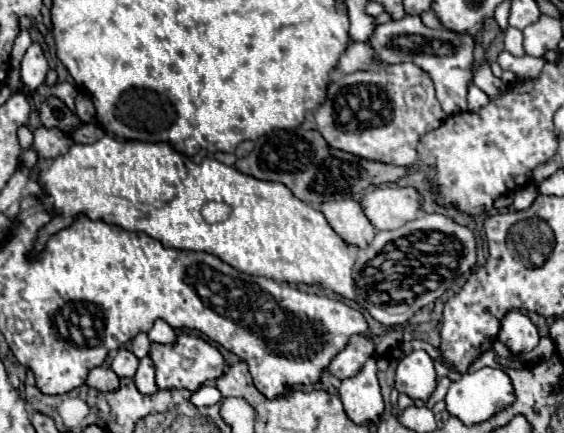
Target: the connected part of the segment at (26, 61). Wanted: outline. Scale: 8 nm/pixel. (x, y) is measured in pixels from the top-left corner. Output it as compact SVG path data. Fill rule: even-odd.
M34 41L22 59L22 81L26 87L24 93L34 95L36 87L44 83L46 73L48 73L48 61L42 53L42 47Z

